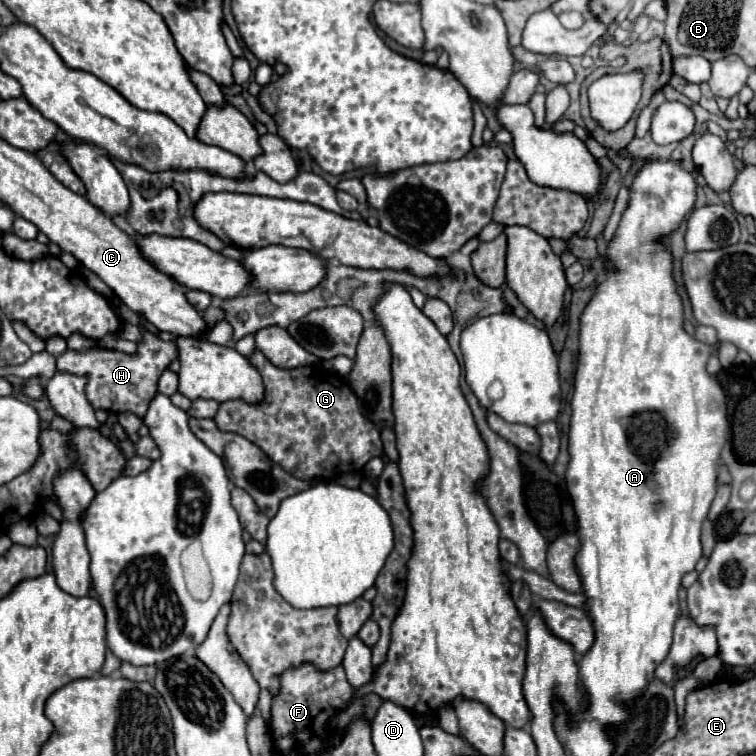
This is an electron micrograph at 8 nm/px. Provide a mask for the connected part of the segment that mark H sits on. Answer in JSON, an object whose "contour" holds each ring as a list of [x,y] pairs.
{"contour":[[[139,325],[141,341],[137,343],[137,353],[129,355],[115,349],[103,349],[103,347],[91,347],[87,351],[73,351],[67,349],[57,357],[57,369],[67,369],[67,373],[85,377],[85,395],[93,409],[105,409],[109,413],[123,413],[131,411],[139,417],[143,417],[149,409],[151,399],[157,393],[157,381],[159,375],[167,369],[171,361],[179,357],[177,343],[175,341],[161,341],[157,335],[147,331],[143,325]]]}

